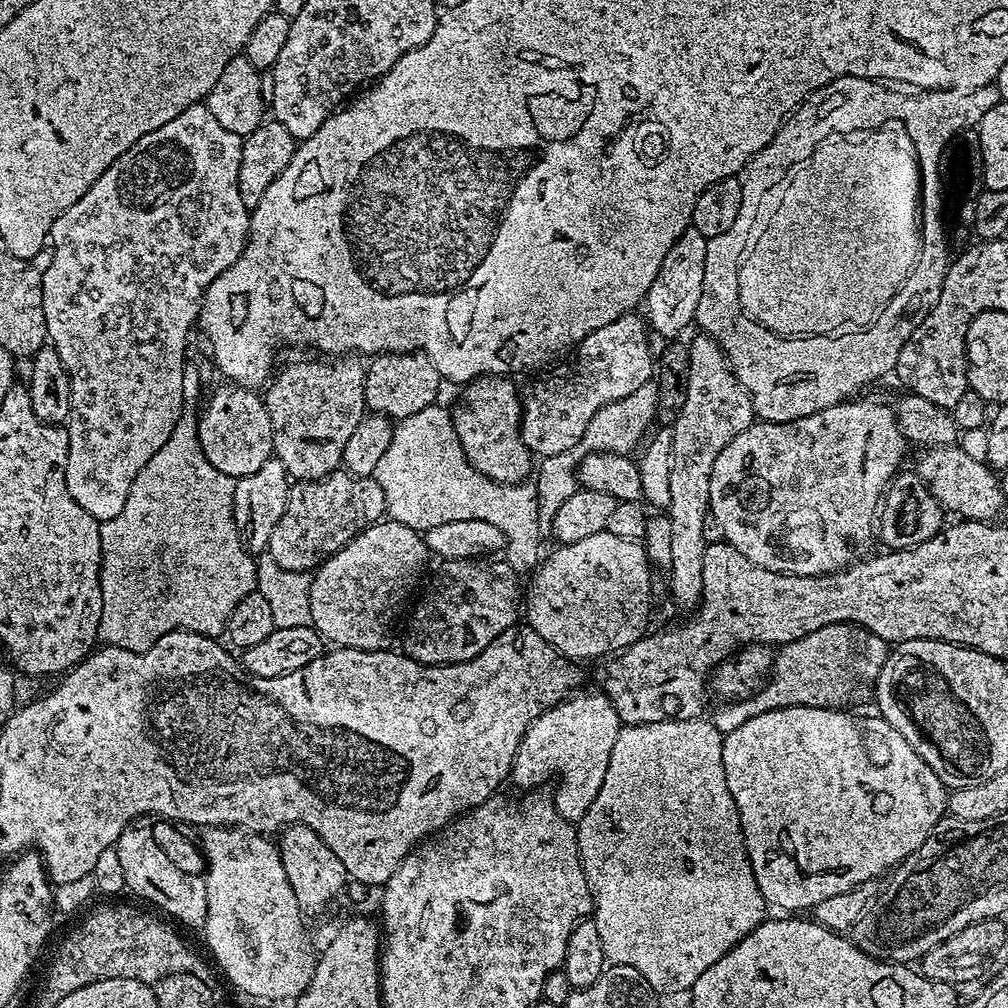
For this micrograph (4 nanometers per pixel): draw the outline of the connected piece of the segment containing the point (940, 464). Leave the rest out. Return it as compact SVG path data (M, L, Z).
M932 446L921 452L924 453L916 464L915 475L923 480L924 487L949 513L957 512L957 517L965 520L986 522L1006 504L997 473L983 459L975 460L970 453L963 452L960 446Z

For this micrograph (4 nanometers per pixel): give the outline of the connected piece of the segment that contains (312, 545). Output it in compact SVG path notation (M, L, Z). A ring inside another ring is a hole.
M337 470L321 480L296 482L289 487L284 513L270 534L266 552L282 570L308 574L346 547L369 524L378 524L385 516L386 498L372 476L352 476Z

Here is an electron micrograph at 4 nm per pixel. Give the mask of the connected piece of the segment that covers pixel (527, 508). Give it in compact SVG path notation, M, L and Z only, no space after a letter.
M525 470L524 480L519 484L498 484L488 476L476 472L476 480L480 480L480 516L475 520L490 522L502 530L505 539L505 561L518 576L533 573L542 560L542 555L540 556L542 531L537 520L537 488L533 476L533 471Z

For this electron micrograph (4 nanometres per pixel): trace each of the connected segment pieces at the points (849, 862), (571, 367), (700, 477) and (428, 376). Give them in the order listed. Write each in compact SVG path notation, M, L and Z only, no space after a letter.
M794 706L793 708L779 708L758 714L750 718L750 722L742 722L738 730L727 733L722 746L722 766L726 770L726 786L736 803L740 815L740 825L744 831L744 845L754 870L754 878L758 882L758 890L762 890L765 901L776 908L785 908L785 913L796 914L799 908L811 910L818 902L825 898L834 898L834 894L842 894L854 886L867 880L876 880L884 871L895 869L903 865L907 856L912 856L928 840L932 827L940 820L940 815L946 812L946 789L944 784L914 754L914 746L894 730L878 714L872 716L851 716L851 711L835 708L807 708Z
M631 311L625 316L619 316L617 320L610 321L606 326L598 326L598 330L586 334L586 338L582 338L576 345L569 364L561 363L556 366L561 368L553 367L535 377L537 380L529 386L528 393L523 393L520 410L520 433L529 452L543 458L569 451L583 437L590 420L598 410L608 403L626 398L653 379L654 348L652 352L651 346L648 345L650 328L643 315L636 315L635 311Z
M696 334L688 344L684 405L670 425L672 458L666 466L670 482L666 515L672 519L672 537L668 540L668 588L680 604L699 605L704 592L704 511L710 508L714 462L725 446L753 423L752 395L740 384L720 343L707 334Z
M385 352L373 355L371 360L364 374L364 407L369 413L399 422L437 403L442 377L424 352Z

